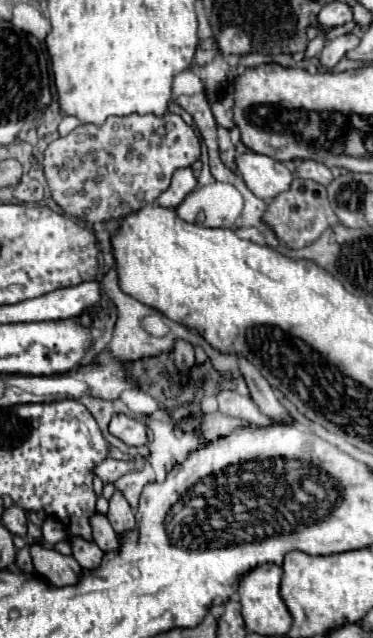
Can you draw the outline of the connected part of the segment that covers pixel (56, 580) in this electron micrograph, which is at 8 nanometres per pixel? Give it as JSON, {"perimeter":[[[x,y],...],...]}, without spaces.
{"perimeter":[[[42,545],[30,547],[34,569],[40,577],[44,577],[54,587],[78,585],[82,577],[82,567],[74,561],[74,557],[60,555],[54,549],[46,549]]]}

